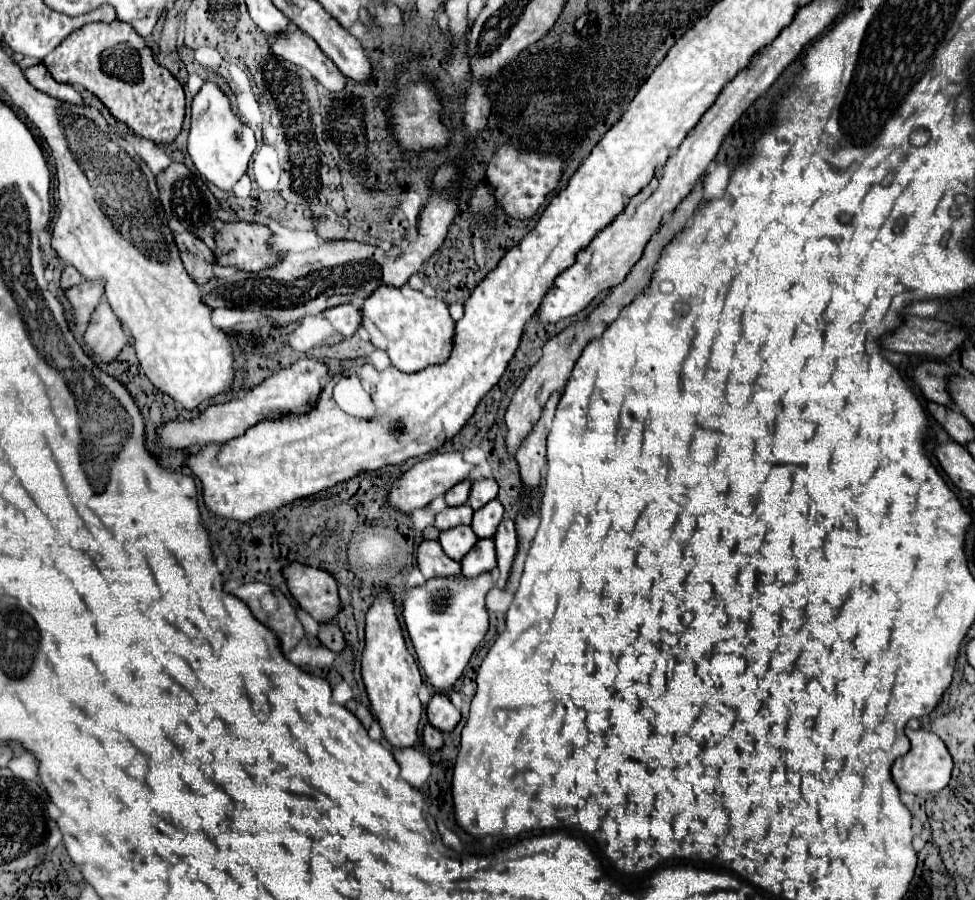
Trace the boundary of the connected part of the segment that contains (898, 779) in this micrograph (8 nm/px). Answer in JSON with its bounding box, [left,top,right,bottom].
[892,728,952,794]

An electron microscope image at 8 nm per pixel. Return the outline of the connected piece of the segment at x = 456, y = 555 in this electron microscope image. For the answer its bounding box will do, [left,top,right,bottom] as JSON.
[440,526,478,562]

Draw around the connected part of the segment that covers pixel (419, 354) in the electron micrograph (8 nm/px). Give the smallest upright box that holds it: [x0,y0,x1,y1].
[362,284,454,372]

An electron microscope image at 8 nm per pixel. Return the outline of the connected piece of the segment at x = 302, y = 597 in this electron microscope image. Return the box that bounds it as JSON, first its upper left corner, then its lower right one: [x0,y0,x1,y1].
[284,564,342,624]

